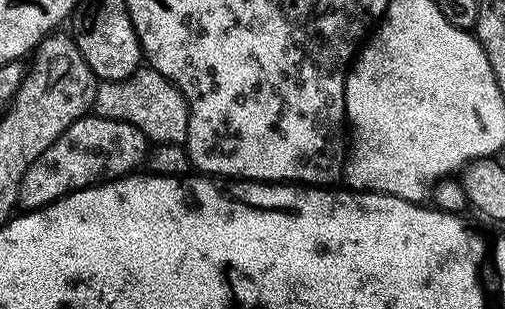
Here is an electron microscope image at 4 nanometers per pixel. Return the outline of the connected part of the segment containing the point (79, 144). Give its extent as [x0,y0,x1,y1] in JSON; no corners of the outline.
[19,115,150,211]

